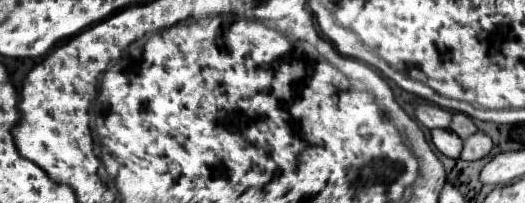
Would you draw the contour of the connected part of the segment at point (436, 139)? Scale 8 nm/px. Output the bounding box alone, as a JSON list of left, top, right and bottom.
[431,129,463,159]

